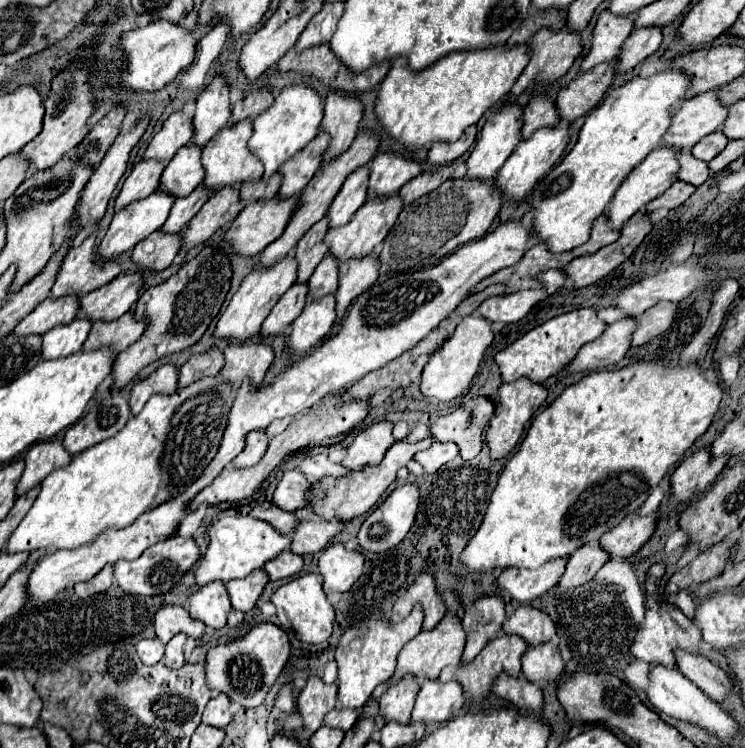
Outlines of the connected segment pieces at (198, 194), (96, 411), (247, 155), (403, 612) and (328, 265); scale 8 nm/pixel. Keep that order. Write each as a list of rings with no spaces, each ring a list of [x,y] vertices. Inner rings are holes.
[[[200,185],[188,197],[176,199],[174,205],[172,205],[170,217],[162,225],[160,233],[180,233],[208,199],[210,199],[208,193],[204,193],[204,189],[200,189]]]
[[[114,393],[102,401],[94,401],[88,413],[66,429],[66,435],[62,439],[64,449],[74,457],[84,449],[90,449],[114,437],[128,423],[128,419],[128,401],[120,393]]]
[[[246,119],[246,121],[240,121],[232,127],[222,129],[220,133],[216,133],[216,137],[212,137],[212,141],[208,141],[208,145],[202,149],[202,167],[206,171],[202,185],[206,189],[218,191],[218,189],[224,189],[226,185],[262,179],[264,167],[260,165],[260,161],[256,161],[256,157],[252,157],[252,153],[246,147],[250,135],[252,135],[252,123]]]
[[[422,573],[408,587],[408,593],[394,603],[390,623],[396,625],[402,619],[406,619],[416,605],[420,605],[422,611],[424,611],[422,629],[424,631],[432,631],[438,625],[438,621],[444,617],[444,603],[442,603],[440,595],[434,589],[434,581],[432,581],[432,575],[430,573]]]
[[[324,257],[308,281],[308,299],[318,301],[320,297],[334,293],[336,285],[338,285],[338,265],[336,261],[332,261],[332,257]]]

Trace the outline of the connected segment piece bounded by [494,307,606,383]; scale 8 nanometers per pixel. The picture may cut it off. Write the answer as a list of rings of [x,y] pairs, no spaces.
[[[582,307],[568,313],[562,313],[532,331],[528,331],[524,337],[508,345],[506,349],[496,353],[496,363],[502,373],[502,381],[516,381],[518,377],[530,377],[536,383],[544,383],[554,373],[566,369],[572,359],[578,355],[578,349],[584,343],[590,343],[592,339],[598,339],[606,329],[606,323],[598,319],[594,307]]]

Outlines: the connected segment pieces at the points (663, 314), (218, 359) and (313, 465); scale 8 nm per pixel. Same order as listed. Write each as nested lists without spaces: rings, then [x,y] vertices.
[[[662,301],[652,309],[648,309],[644,315],[640,315],[640,323],[634,331],[632,345],[644,345],[650,339],[658,337],[660,333],[664,333],[666,329],[670,329],[672,321],[676,319],[676,313],[678,313],[678,303],[674,301]]]
[[[212,347],[210,351],[202,355],[192,355],[188,363],[180,369],[178,377],[178,389],[184,389],[186,385],[204,379],[204,377],[216,377],[220,369],[224,367],[224,357],[218,347]]]
[[[324,453],[312,455],[302,461],[300,471],[304,471],[310,479],[322,479],[322,477],[344,477],[350,475],[350,469],[346,469],[340,463],[332,463]]]

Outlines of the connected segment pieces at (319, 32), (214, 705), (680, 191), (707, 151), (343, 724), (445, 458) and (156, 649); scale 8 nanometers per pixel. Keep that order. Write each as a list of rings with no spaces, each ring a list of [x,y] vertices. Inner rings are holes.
[[[324,3],[324,7],[310,19],[306,29],[300,33],[294,49],[300,53],[304,49],[324,45],[336,31],[336,23],[344,13],[344,3]]]
[[[218,693],[216,697],[212,697],[202,713],[202,723],[224,729],[232,721],[232,713],[228,711],[228,705],[230,705],[228,695]]]
[[[676,181],[664,195],[656,197],[654,201],[650,201],[646,205],[646,211],[652,213],[654,209],[660,209],[660,207],[666,207],[666,209],[674,209],[674,207],[680,207],[692,193],[694,193],[694,185],[688,185],[684,181]]]
[[[714,131],[692,147],[692,155],[702,161],[712,161],[720,151],[724,151],[726,143],[728,143],[728,137],[724,137],[724,133],[720,131]]]
[[[332,709],[330,713],[326,713],[324,717],[324,725],[332,727],[332,729],[340,729],[340,731],[350,731],[354,727],[354,723],[358,721],[358,711],[356,709]]]
[[[432,443],[428,449],[416,453],[416,461],[428,471],[434,473],[438,471],[444,463],[452,461],[454,457],[458,457],[458,445],[456,443]]]
[[[142,639],[136,643],[138,657],[144,665],[156,665],[164,657],[164,645],[158,639]]]

